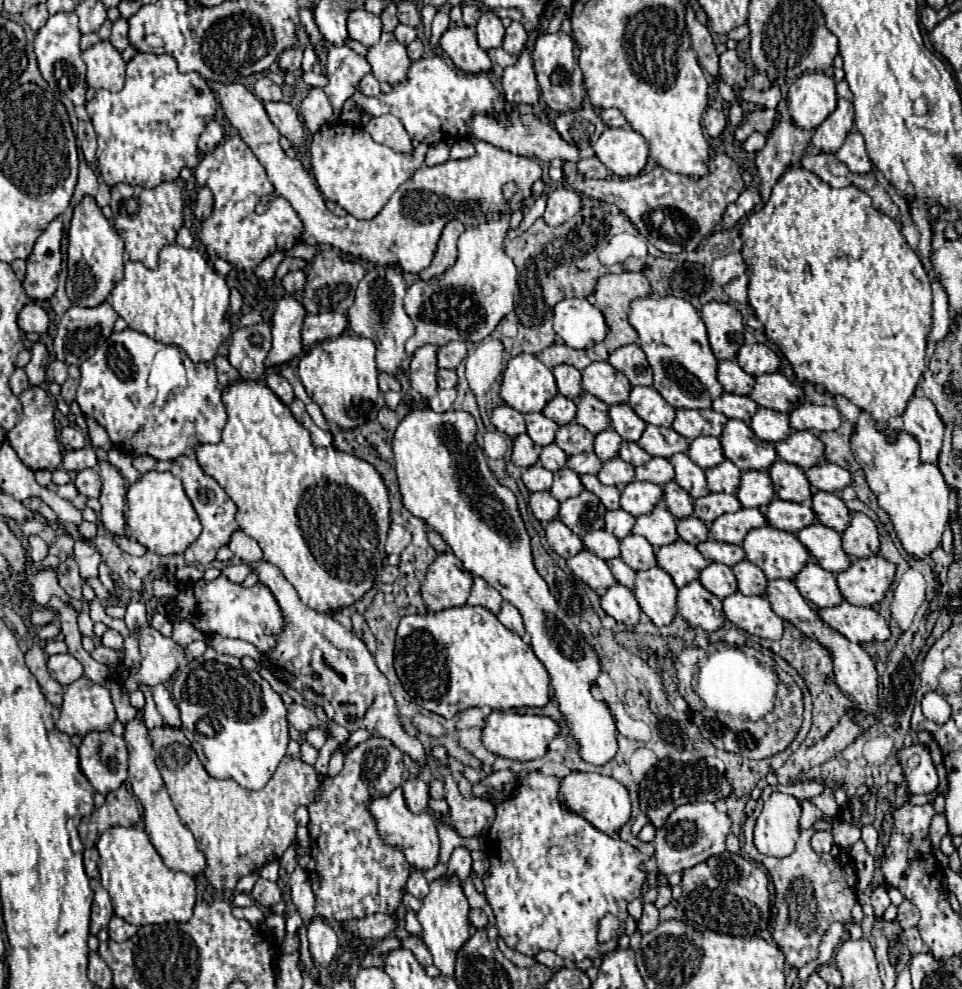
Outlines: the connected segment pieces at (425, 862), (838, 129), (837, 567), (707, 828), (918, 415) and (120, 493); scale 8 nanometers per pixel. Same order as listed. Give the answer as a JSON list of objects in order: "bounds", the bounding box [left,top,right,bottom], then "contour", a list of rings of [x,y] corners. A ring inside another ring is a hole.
[{"bounds":[369,788,439,870],"contour":[[[401,788],[393,790],[385,798],[371,800],[369,810],[371,810],[371,814],[377,820],[377,830],[379,830],[381,838],[383,838],[383,842],[391,844],[395,848],[403,848],[403,854],[405,854],[407,862],[413,868],[417,868],[417,870],[431,870],[431,868],[437,866],[437,862],[439,862],[439,836],[437,836],[435,820],[427,812],[421,812],[421,814],[409,812],[409,808],[405,806]]]},{"bounds":[809,98,855,154],"contour":[[[839,98],[835,112],[829,114],[825,118],[825,122],[813,132],[813,140],[811,140],[811,146],[809,146],[811,154],[819,154],[819,152],[835,154],[853,128],[853,116],[855,116],[853,104]]]},{"bounds":[797,522,849,574],"contour":[[[815,522],[797,532],[801,544],[809,550],[813,562],[817,562],[823,570],[839,574],[849,568],[849,556],[841,548],[841,536],[833,530]]]},{"bounds":[655,802,731,876],"contour":[[[689,802],[671,812],[667,822],[655,834],[655,856],[661,858],[661,870],[657,874],[669,876],[683,872],[695,864],[717,856],[725,850],[725,838],[731,832],[731,818],[719,812],[711,802]]]},{"bounds":[903,398,945,464],"contour":[[[911,398],[903,414],[905,432],[915,436],[921,446],[923,464],[937,464],[941,452],[945,424],[939,418],[935,406],[927,398]]]},{"bounds":[99,462,125,538],"contour":[[[99,462],[99,474],[103,480],[103,490],[99,496],[103,506],[101,524],[109,534],[121,538],[125,536],[125,480],[109,462]]]}]

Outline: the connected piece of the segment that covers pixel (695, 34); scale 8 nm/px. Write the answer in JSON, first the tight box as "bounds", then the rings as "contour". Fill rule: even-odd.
{"bounds":[687,6,719,80],"contour":[[[687,6],[687,26],[689,26],[689,32],[691,32],[691,44],[693,44],[693,50],[699,58],[699,66],[713,78],[717,80],[719,78],[719,54],[715,50],[715,44],[711,40],[711,34],[707,30],[707,26],[699,24],[695,20],[695,14],[693,10]]]}

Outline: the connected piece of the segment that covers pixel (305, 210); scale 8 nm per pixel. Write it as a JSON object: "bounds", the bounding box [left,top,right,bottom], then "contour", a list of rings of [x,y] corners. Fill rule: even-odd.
{"bounds":[213,84,541,274],"contour":[[[213,84],[213,90],[219,94],[221,106],[225,110],[227,120],[239,130],[241,140],[253,150],[259,162],[265,166],[275,192],[291,202],[295,212],[299,214],[305,230],[305,244],[329,244],[343,254],[359,256],[361,260],[369,260],[375,266],[401,264],[403,272],[419,274],[425,270],[435,254],[439,236],[449,220],[459,220],[467,228],[475,224],[483,224],[483,220],[499,220],[507,212],[513,212],[515,206],[523,206],[527,198],[531,198],[535,180],[541,178],[541,168],[535,160],[527,156],[517,156],[507,150],[495,148],[493,144],[472,138],[477,152],[467,160],[447,160],[439,166],[423,166],[419,168],[405,184],[397,188],[397,192],[389,198],[387,206],[371,220],[357,220],[355,216],[335,216],[327,210],[325,200],[311,178],[309,172],[303,170],[297,158],[287,158],[283,148],[279,146],[279,132],[271,124],[261,100],[257,100],[243,84]],[[507,182],[517,184],[517,192],[511,198],[511,208],[497,208],[497,194],[503,190]]]}

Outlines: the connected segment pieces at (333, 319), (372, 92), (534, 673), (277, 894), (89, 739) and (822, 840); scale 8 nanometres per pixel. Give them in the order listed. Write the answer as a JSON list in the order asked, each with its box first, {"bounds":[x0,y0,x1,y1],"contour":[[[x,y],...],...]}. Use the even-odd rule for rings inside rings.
[{"bounds":[303,312,349,346],"contour":[[[323,312],[323,314],[309,314],[305,318],[305,326],[303,326],[303,344],[311,346],[317,344],[321,340],[327,338],[337,338],[345,332],[345,328],[349,326],[347,314],[341,312]]]},{"bounds":[359,74,381,96],"contour":[[[367,74],[367,76],[361,80],[359,90],[361,90],[365,96],[377,96],[377,94],[381,94],[381,90],[379,90],[379,80],[377,80],[373,74]]]},{"bounds":[395,606,549,718],"contour":[[[459,606],[443,612],[427,612],[423,616],[403,616],[397,628],[395,670],[407,694],[411,694],[425,710],[443,718],[453,718],[471,706],[491,710],[511,708],[543,708],[549,702],[549,674],[537,660],[531,646],[521,636],[507,630],[493,612],[483,606]]]},{"bounds":[251,878,281,908],"contour":[[[259,878],[255,882],[255,888],[253,888],[251,896],[253,896],[253,900],[257,904],[261,904],[265,908],[281,902],[281,890],[279,890],[279,886],[275,882],[271,882],[271,880],[265,880],[265,878]]]},{"bounds":[79,730,127,794],"contour":[[[111,730],[87,732],[79,746],[79,766],[95,792],[109,794],[127,778],[127,746]]]},{"bounds":[811,832,833,854],"contour":[[[815,832],[813,838],[811,838],[811,848],[817,854],[829,852],[833,848],[833,836],[831,836],[831,832]]]}]

